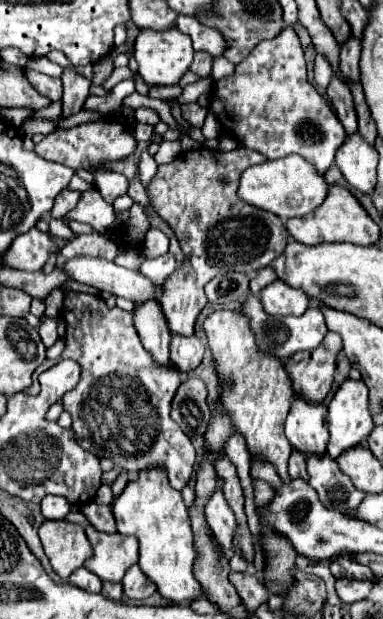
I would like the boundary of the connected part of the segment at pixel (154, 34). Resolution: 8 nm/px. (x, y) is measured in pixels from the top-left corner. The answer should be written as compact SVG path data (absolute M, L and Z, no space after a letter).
M172 27L170 31L140 31L136 37L136 45L134 45L134 57L138 61L138 71L142 75L142 79L150 85L150 87L172 87L178 85L182 75L190 69L192 63L192 43L188 43L186 35L180 35L180 31L176 31L176 27Z

